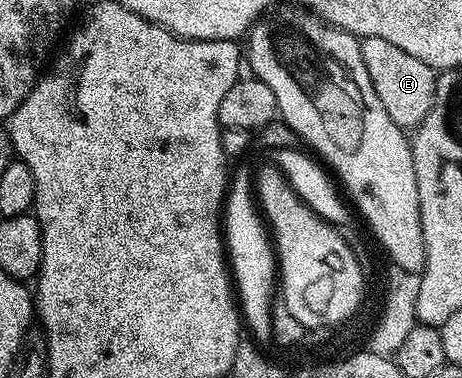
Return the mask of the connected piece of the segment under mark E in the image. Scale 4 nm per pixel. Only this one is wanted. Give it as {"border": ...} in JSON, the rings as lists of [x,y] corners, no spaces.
{"border":[[[379,38],[361,39],[364,68],[368,68],[368,76],[372,80],[372,88],[376,88],[376,96],[380,96],[380,104],[384,104],[384,112],[392,116],[396,125],[403,128],[417,128],[424,120],[428,108],[434,103],[434,79],[436,71],[424,60],[416,60],[416,56],[408,56],[404,48],[396,48],[396,44],[388,44],[388,40]]]}

